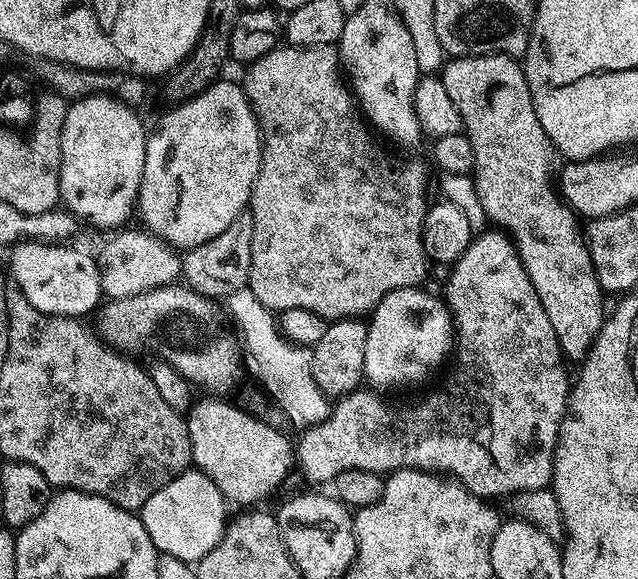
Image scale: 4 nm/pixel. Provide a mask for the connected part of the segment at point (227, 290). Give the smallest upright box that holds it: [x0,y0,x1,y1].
[181,212,254,300]

